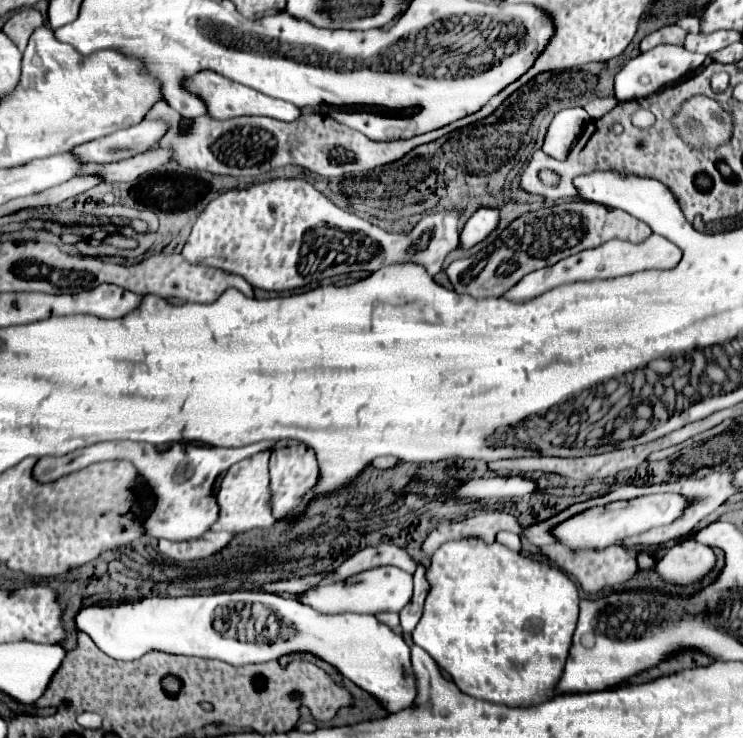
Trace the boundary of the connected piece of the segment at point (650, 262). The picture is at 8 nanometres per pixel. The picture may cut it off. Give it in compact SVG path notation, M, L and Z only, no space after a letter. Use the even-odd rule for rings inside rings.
M651 234L649 238L645 238L639 244L633 244L627 240L609 240L609 242L601 244L599 248L583 250L575 256L569 256L551 268L535 270L533 274L527 274L521 282L517 282L513 286L513 290L507 290L503 296L513 302L525 302L525 300L531 300L551 288L557 288L561 284L571 284L571 282L579 282L579 280L595 280L595 278L607 280L607 278L617 278L617 276L625 276L625 274L635 274L635 272L649 270L649 268L667 270L667 268L677 266L681 256L683 256L681 248L659 234Z

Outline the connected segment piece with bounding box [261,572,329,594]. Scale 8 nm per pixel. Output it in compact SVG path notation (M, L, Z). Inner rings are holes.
M321 572L321 574L309 574L309 576L301 576L301 578L289 578L289 580L281 580L281 582L269 582L269 584L261 584L263 592L275 592L275 594L295 594L295 592L305 592L309 588L315 588L321 580L325 580L329 576L329 572Z

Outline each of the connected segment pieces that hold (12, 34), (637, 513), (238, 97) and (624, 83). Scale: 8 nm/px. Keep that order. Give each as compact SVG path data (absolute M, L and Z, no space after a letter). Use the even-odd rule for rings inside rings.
M29 8L29 18L19 18L19 12L15 12L3 26L3 32L17 44L17 48L23 52L31 34L43 26L43 18L35 8Z
M651 494L651 496L641 496L641 498L633 498L625 502L613 502L603 508L591 508L583 514L573 516L571 520L559 524L553 530L553 534L569 548L599 548L601 550L601 548L611 546L615 540L625 540L627 536L641 534L649 528L675 522L677 518L685 514L685 510L691 504L693 502L687 500L685 496L681 498L681 494Z
M209 70L193 76L185 86L189 86L189 90L193 90L195 94L201 94L201 98L205 98L209 116L213 116L217 120L227 120L227 118L235 118L235 116L267 116L267 118L275 118L281 122L295 122L303 114L301 108L293 106L291 102L269 98L253 88L245 88L245 86L231 82L227 78L221 78L219 74L213 74Z
M663 44L663 46L655 46L649 52L639 54L637 58L631 58L629 62L625 62L625 66L621 68L621 72L615 76L615 98L625 102L625 100L633 100L633 98L645 98L649 94L655 94L657 90L661 90L667 84L675 84L679 82L683 76L695 72L697 68L703 66L707 56L703 54L693 54L689 50L685 50L683 46L671 46L671 44Z

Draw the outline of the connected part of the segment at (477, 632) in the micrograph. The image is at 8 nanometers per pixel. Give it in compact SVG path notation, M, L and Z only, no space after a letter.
M471 538L471 542L455 542L455 540L445 542L431 556L431 564L427 566L425 578L431 584L431 588L429 588L429 594L427 594L427 600L425 600L423 618L419 620L417 628L413 630L413 642L417 646L421 646L423 650L427 650L427 654L445 672L451 674L453 682L457 684L457 688L461 692L465 692L473 698L479 698L479 700L487 700L487 702L495 702L495 704L507 704L507 706L533 706L533 704L541 704L541 702L553 698L553 690L555 690L555 684L561 678L565 658L567 658L567 652L569 652L569 646L571 646L571 636L575 632L577 614L579 614L579 588L561 568L545 564L545 562L537 562L529 556L523 556L521 552L513 552L499 542L487 544L481 538Z

